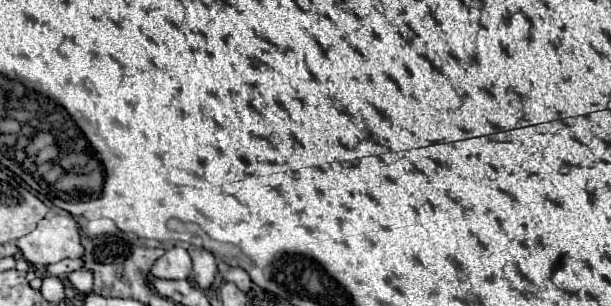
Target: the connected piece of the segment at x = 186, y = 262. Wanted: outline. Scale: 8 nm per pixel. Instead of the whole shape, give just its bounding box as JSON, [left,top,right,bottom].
[151,245,191,279]

